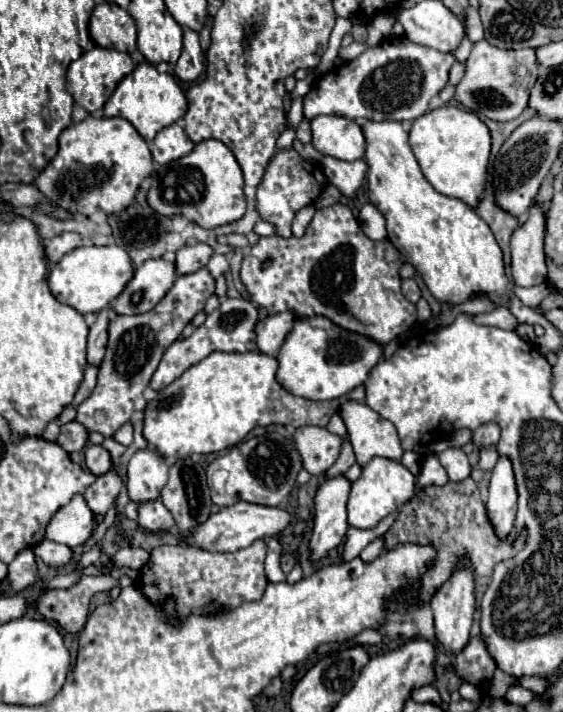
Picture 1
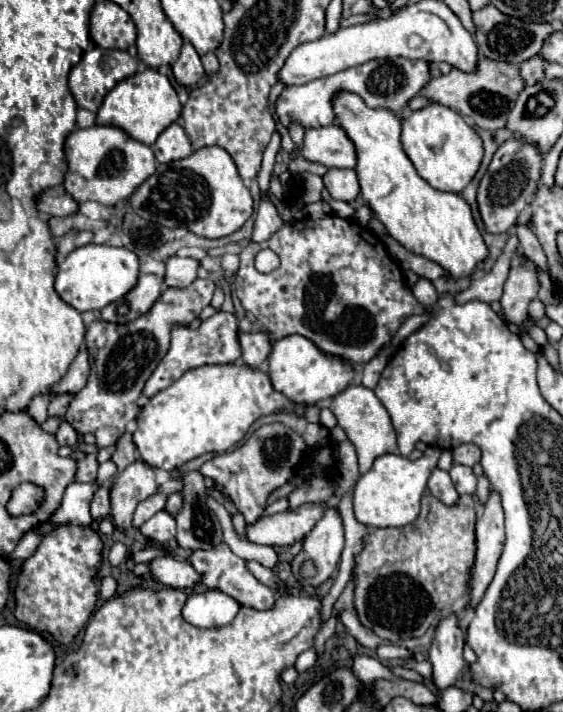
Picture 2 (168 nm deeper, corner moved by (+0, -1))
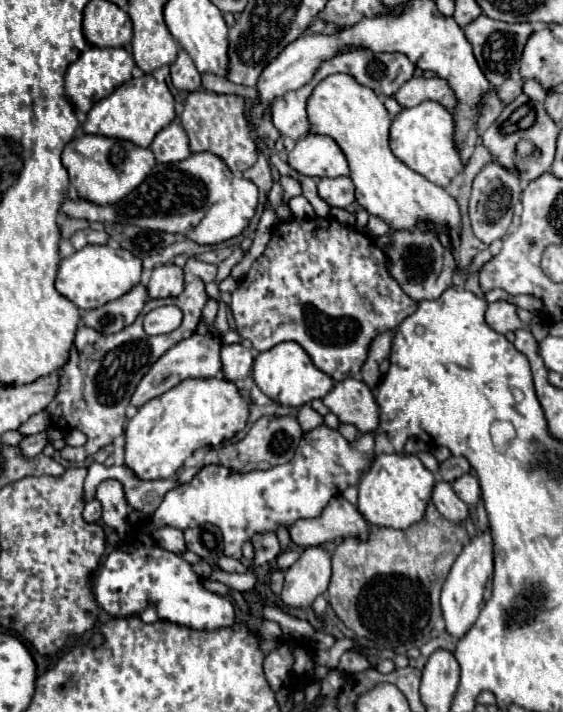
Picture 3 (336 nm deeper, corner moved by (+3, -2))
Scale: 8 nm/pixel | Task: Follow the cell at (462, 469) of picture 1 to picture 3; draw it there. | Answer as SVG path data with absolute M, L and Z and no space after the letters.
M462 475L462 477L458 477L458 481L454 481L452 487L454 487L456 495L462 501L466 501L470 505L476 505L480 501L480 483L478 483L478 479L474 475Z

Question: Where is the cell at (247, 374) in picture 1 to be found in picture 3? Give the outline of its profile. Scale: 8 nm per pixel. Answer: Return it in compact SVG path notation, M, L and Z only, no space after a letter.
M186 379L148 401L126 425L124 465L138 479L168 479L204 445L220 445L244 429L250 401L226 379Z

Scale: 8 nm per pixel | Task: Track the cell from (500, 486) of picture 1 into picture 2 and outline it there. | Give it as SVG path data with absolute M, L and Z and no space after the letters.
M491 490L489 500L485 504L485 512L477 522L477 556L471 578L471 606L475 606L485 588L489 586L497 560L501 556L501 548L505 542L505 518L501 508L501 496Z

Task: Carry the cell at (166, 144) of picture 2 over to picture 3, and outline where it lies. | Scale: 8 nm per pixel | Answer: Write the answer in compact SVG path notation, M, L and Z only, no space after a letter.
M178 123L166 125L158 135L154 137L150 151L154 153L158 163L176 163L190 155L188 147L188 135Z

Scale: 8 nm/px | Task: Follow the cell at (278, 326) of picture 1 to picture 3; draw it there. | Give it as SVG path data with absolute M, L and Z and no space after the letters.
M224 345L220 351L220 361L222 361L224 379L236 383L238 379L242 381L246 375L250 375L254 355L250 349L242 345Z

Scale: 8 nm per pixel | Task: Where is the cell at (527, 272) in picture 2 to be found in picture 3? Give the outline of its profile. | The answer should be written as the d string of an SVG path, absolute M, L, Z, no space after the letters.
M498 301L498 303L490 303L486 309L486 323L490 329L494 329L496 333L508 333L508 331L516 331L522 327L518 315L516 315L516 307L506 303L506 301Z

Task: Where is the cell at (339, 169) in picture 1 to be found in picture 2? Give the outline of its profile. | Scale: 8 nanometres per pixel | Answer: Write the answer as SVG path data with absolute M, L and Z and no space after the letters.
M329 168L323 176L325 188L331 194L331 198L335 200L345 200L351 202L359 196L359 178L357 172L351 168Z

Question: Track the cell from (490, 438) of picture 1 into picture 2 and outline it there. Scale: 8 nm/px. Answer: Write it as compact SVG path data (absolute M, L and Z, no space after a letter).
M461 444L457 448L453 448L453 462L455 464L465 464L465 466L473 466L475 462L481 460L481 448L477 444Z

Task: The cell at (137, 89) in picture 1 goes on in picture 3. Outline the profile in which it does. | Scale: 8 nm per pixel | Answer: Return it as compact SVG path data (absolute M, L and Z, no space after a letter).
M142 75L140 79L132 79L130 83L120 85L110 97L98 101L88 111L88 117L82 127L84 127L84 133L90 133L90 135L126 139L140 147L148 147L156 137L156 133L164 129L168 123L172 123L174 117L176 117L174 97L166 87L166 83L156 81L152 75Z

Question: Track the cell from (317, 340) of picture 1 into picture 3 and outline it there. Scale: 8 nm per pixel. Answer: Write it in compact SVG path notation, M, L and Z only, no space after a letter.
M294 341L274 345L274 349L258 353L254 359L252 377L264 395L288 407L302 407L312 399L322 399L334 387L334 381L326 377L326 373L316 369L310 357L306 357L306 351L300 345L294 345Z

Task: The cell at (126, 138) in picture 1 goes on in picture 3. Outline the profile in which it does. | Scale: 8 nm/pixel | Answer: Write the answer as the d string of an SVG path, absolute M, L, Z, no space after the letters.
M84 135L82 139L76 139L70 145L66 145L62 153L62 165L68 171L70 185L76 187L82 199L92 201L96 205L118 203L122 197L126 197L132 189L136 189L146 179L154 163L156 163L154 153L150 149L138 147L130 141L124 143L98 135Z

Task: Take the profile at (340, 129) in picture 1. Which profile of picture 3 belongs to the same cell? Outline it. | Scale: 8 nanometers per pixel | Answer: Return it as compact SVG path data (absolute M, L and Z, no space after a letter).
M306 135L288 153L288 163L306 177L342 177L348 175L348 163L334 139Z

